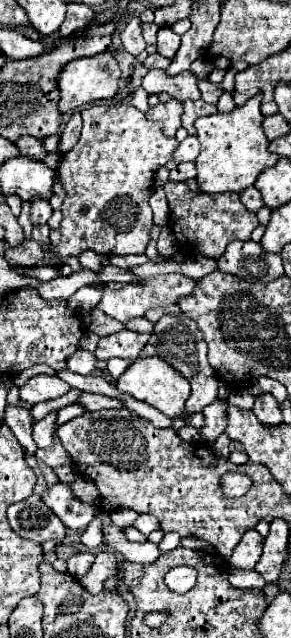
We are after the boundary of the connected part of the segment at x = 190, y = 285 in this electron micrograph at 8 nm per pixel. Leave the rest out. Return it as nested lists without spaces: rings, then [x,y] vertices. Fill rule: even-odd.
[[[162,274],[162,276],[154,276],[144,280],[142,284],[120,284],[120,282],[108,282],[104,286],[104,294],[102,300],[98,302],[98,310],[102,310],[104,314],[126,322],[130,318],[136,316],[144,316],[150,308],[158,308],[158,306],[168,306],[168,304],[176,304],[178,298],[192,294],[194,290],[194,280],[184,276],[184,274]]]

